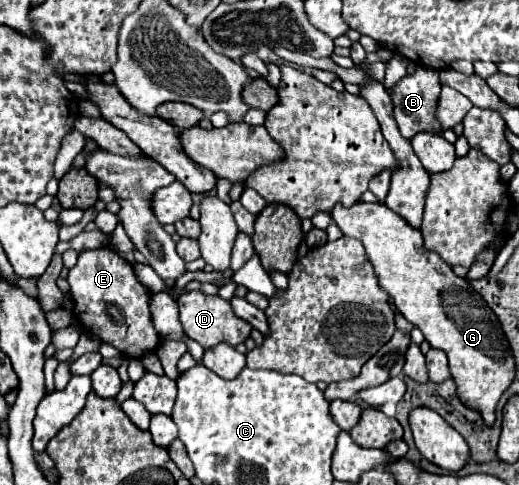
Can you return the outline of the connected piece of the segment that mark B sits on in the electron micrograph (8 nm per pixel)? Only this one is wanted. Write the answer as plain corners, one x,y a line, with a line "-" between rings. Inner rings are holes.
417,66
413,74
407,74
403,76
391,90
389,90
389,96
391,96
391,102
393,102
393,116
395,116
395,122
399,126
399,132
411,140
417,132
441,132
437,120
435,120
435,108
437,108
437,98
439,98
439,92
441,92
441,84
439,84
439,72
433,70
433,68
423,68
423,66

